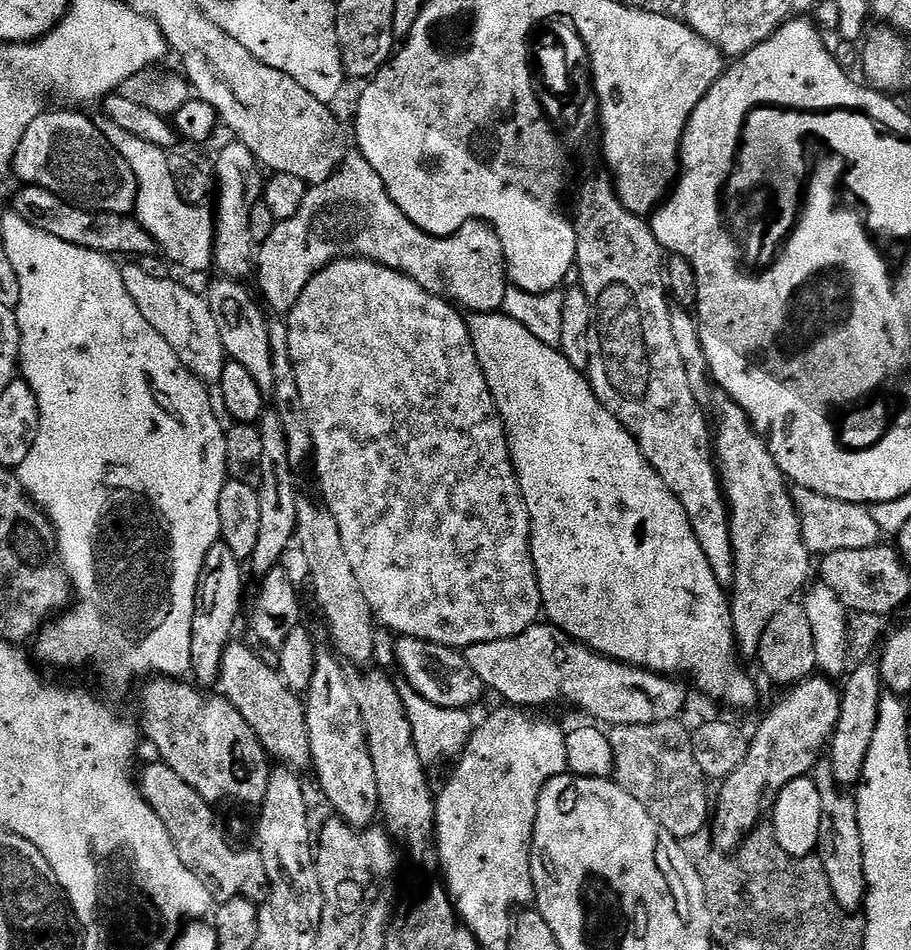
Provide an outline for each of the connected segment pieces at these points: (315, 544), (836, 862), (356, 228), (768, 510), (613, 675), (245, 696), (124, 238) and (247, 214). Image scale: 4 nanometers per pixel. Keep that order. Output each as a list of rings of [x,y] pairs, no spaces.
[[[306,498],[298,499],[296,540],[304,551],[304,560],[308,563],[309,574],[312,575],[312,584],[316,587],[316,600],[324,607],[328,628],[336,639],[335,651],[349,665],[370,663],[372,655],[376,652],[378,628],[374,623],[370,602],[366,602],[366,594],[362,594],[362,585],[358,583],[354,569],[350,567],[350,558],[346,558],[346,546],[342,546],[338,522],[334,522],[323,503],[316,501],[315,504]]]
[[[824,786],[820,790],[822,822],[816,846],[822,866],[826,870],[826,878],[830,878],[830,890],[834,890],[838,906],[842,906],[845,912],[856,914],[861,911],[868,890],[862,858],[862,830],[858,830],[858,806],[851,791],[838,786],[831,787]]]
[[[358,150],[349,151],[335,174],[326,178],[326,182],[311,185],[297,214],[276,223],[270,238],[259,245],[258,276],[260,272],[263,301],[266,304],[268,302],[267,307],[272,307],[276,314],[287,314],[296,305],[298,298],[302,298],[302,290],[306,290],[314,274],[336,260],[349,258],[372,260],[390,270],[398,270],[402,275],[418,282],[422,290],[426,290],[431,296],[441,296],[443,300],[461,309],[468,308],[469,313],[501,311],[506,290],[510,287],[508,263],[504,261],[502,242],[491,224],[472,220],[452,236],[432,236],[422,231],[418,225],[410,222],[410,218],[406,218],[406,214],[402,214],[394,198],[390,198],[382,178],[378,178],[374,166],[370,166],[370,162],[366,162],[366,158]]]
[[[721,395],[719,399],[716,420],[714,416],[714,459],[718,465],[724,499],[728,502],[728,522],[734,550],[734,578],[730,585],[732,629],[737,653],[741,657],[755,657],[760,650],[762,634],[766,634],[766,626],[770,626],[770,618],[774,618],[782,606],[793,603],[805,591],[804,583],[808,575],[814,572],[814,560],[804,545],[802,526],[792,501],[789,481],[782,474],[778,462],[774,462],[768,443],[758,435],[742,406],[738,406],[729,396]]]
[[[537,622],[522,634],[502,638],[494,642],[471,644],[463,649],[466,662],[474,669],[474,674],[482,678],[485,689],[489,693],[497,692],[501,701],[524,710],[536,710],[543,704],[556,704],[565,700],[568,704],[577,704],[593,721],[615,726],[617,724],[653,724],[677,719],[688,700],[688,692],[679,679],[661,676],[658,672],[647,672],[645,668],[636,668],[633,664],[624,664],[620,660],[612,660],[609,656],[600,656],[591,648],[571,640],[566,633],[548,622]]]
[[[233,642],[223,652],[219,691],[224,699],[235,706],[242,718],[246,718],[269,757],[276,759],[277,756],[280,759],[277,761],[296,770],[307,769],[312,763],[312,751],[305,701],[284,681],[279,671],[273,665],[271,668],[254,649]]]
[[[33,184],[21,187],[21,192],[16,196],[14,210],[26,218],[38,230],[46,234],[54,234],[54,238],[62,238],[62,242],[70,242],[79,248],[103,252],[105,256],[115,257],[116,252],[128,256],[124,258],[140,258],[156,252],[158,245],[135,215],[110,214],[109,212],[91,212],[82,210],[78,206],[66,203],[61,196],[45,188]]]
[[[231,142],[220,152],[216,160],[216,180],[220,183],[220,197],[214,207],[215,244],[213,254],[215,267],[224,278],[245,278],[254,272],[254,245],[251,238],[251,212],[262,200],[265,177],[260,177],[262,165],[245,144]]]

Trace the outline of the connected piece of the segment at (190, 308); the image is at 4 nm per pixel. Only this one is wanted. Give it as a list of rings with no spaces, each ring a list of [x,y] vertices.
[[[125,263],[121,267],[120,273],[126,282],[126,290],[130,294],[130,298],[134,298],[138,310],[142,310],[142,318],[146,318],[146,322],[150,322],[150,326],[154,326],[154,330],[158,330],[158,334],[162,334],[162,338],[166,338],[166,342],[170,342],[174,354],[178,354],[181,362],[199,380],[203,380],[208,386],[219,385],[222,370],[230,361],[226,354],[226,346],[222,346],[222,334],[218,330],[218,322],[214,322],[214,314],[210,310],[207,299],[201,293],[199,296],[198,293],[191,292],[186,285],[179,284],[176,280],[167,280],[164,276],[155,276],[154,273],[147,272],[146,269],[139,268],[136,264],[139,263]]]

